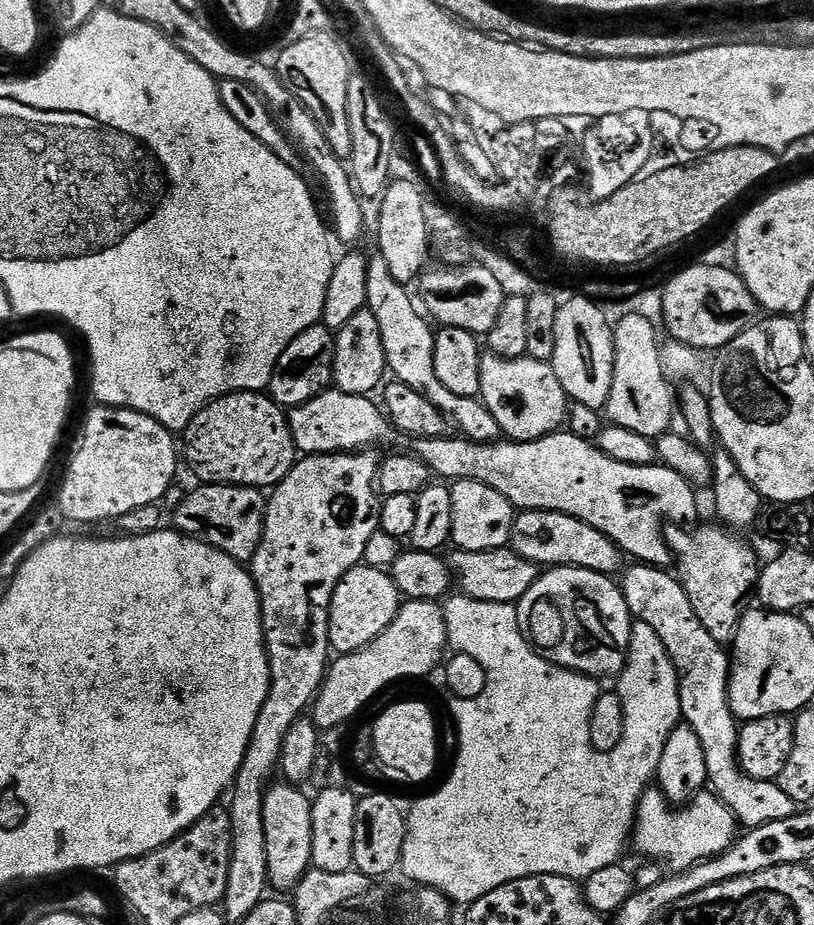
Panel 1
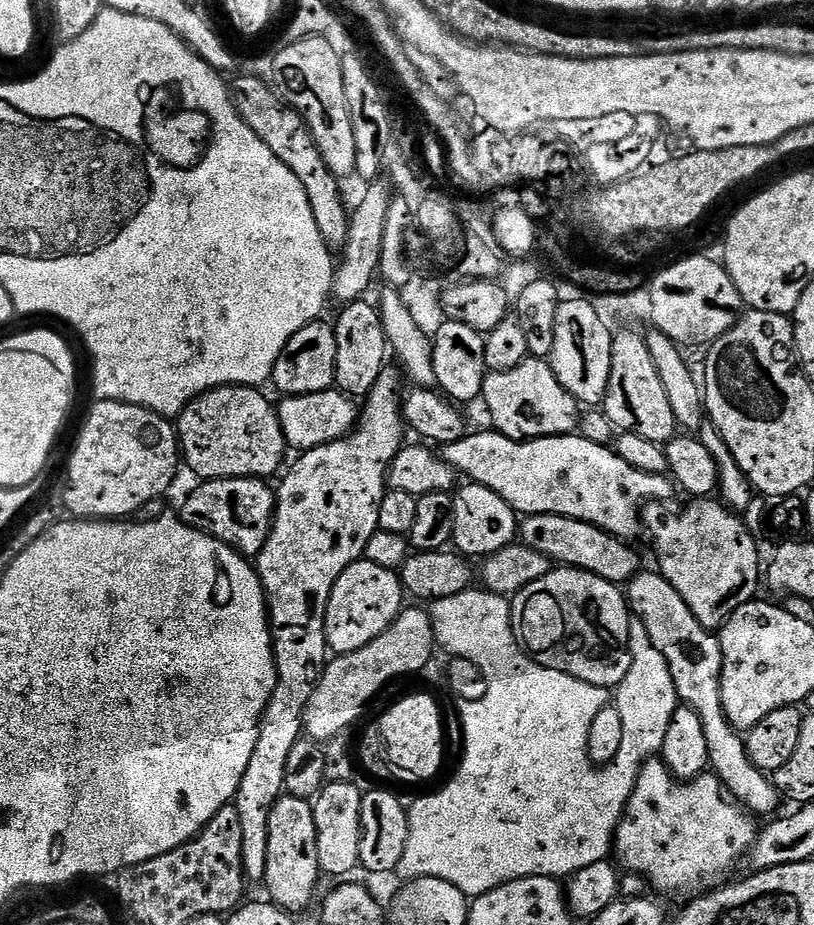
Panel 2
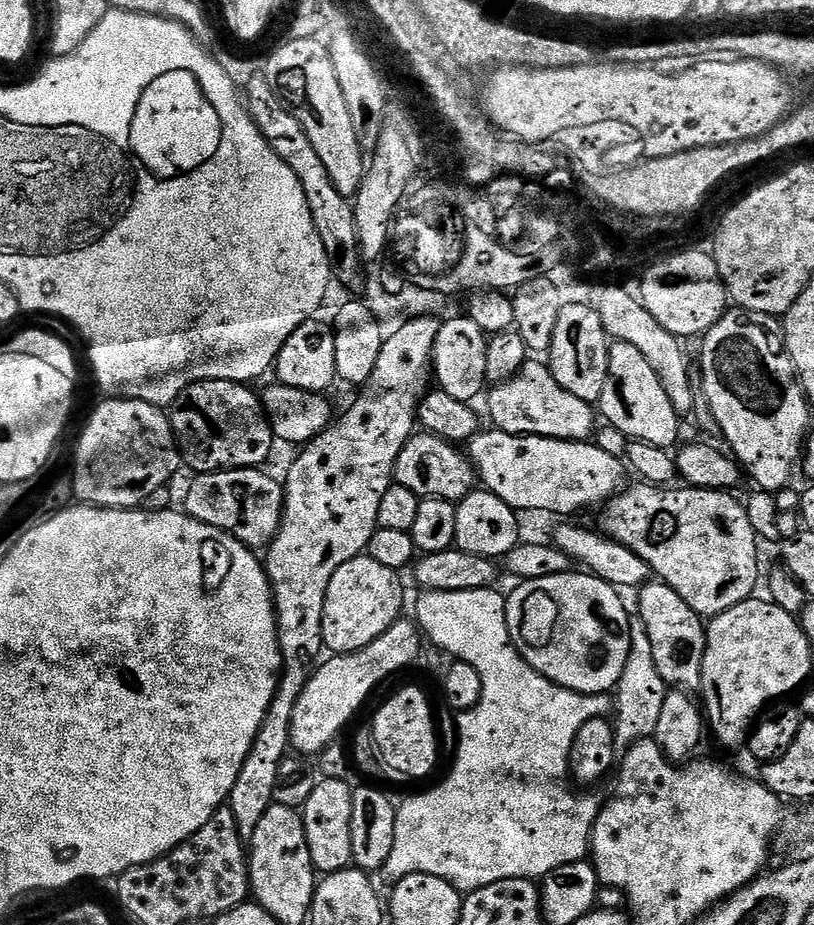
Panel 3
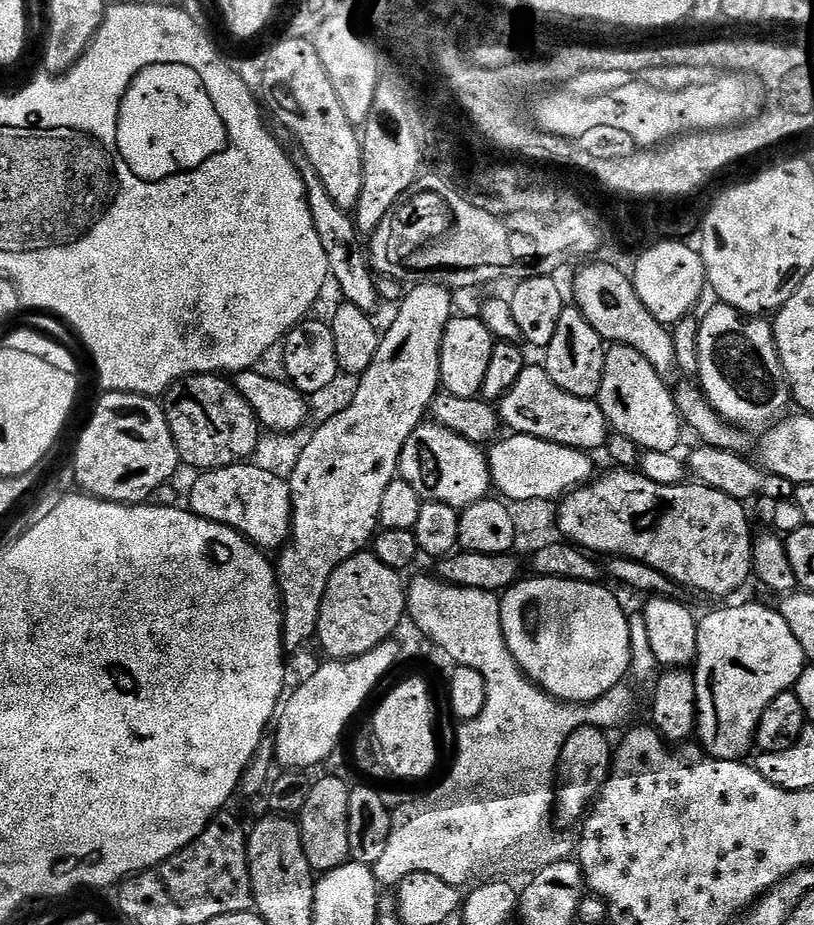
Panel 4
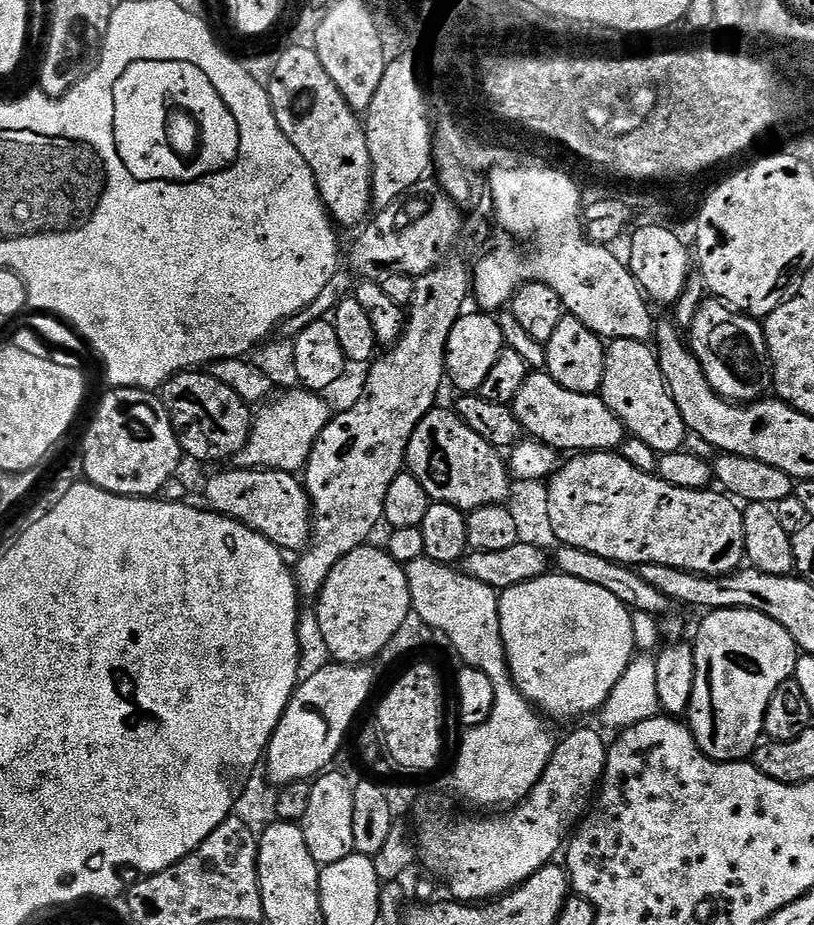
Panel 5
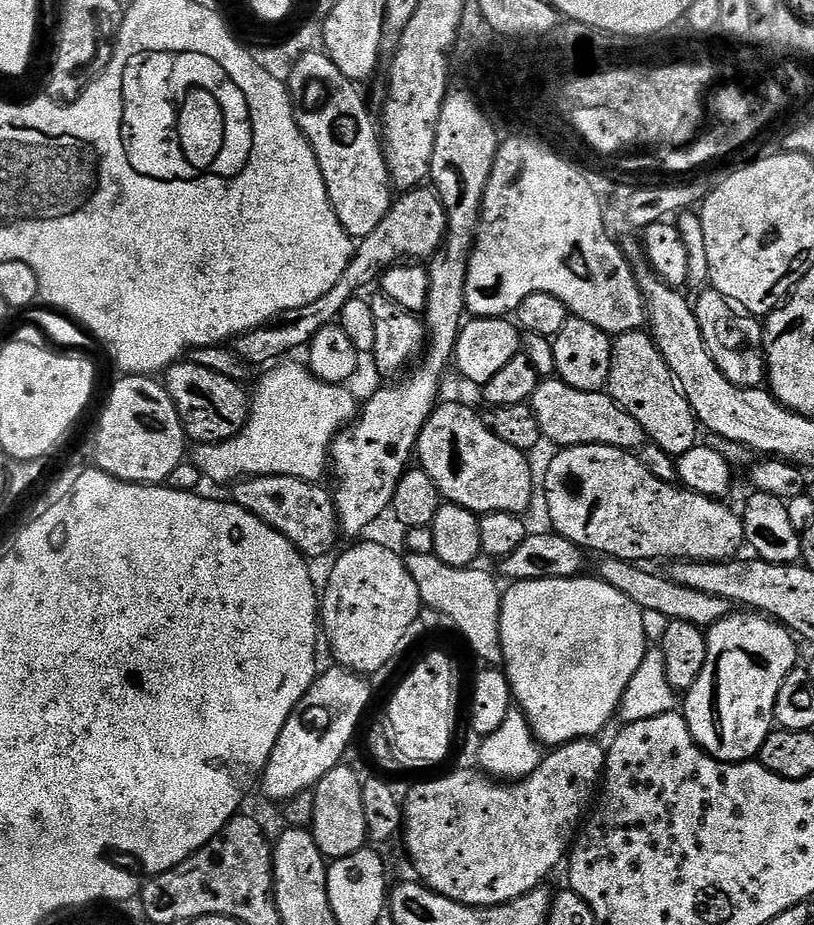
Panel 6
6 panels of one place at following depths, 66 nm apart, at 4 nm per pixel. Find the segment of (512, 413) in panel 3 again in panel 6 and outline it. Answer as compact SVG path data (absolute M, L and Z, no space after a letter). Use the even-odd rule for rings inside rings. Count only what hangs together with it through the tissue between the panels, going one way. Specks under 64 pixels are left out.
M559 378L545 379L534 390L530 411L535 416L540 435L545 441L553 440L560 448L573 448L583 444L605 444L611 448L639 450L645 447L644 428L624 409L596 400L592 394L578 394Z

